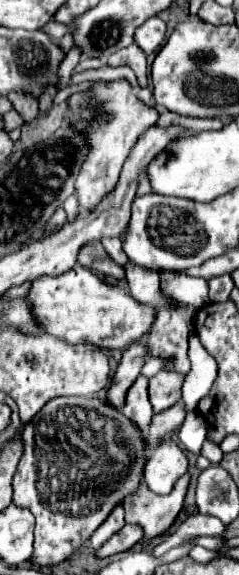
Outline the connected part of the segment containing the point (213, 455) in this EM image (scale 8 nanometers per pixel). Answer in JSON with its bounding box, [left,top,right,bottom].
[201,441,223,465]

